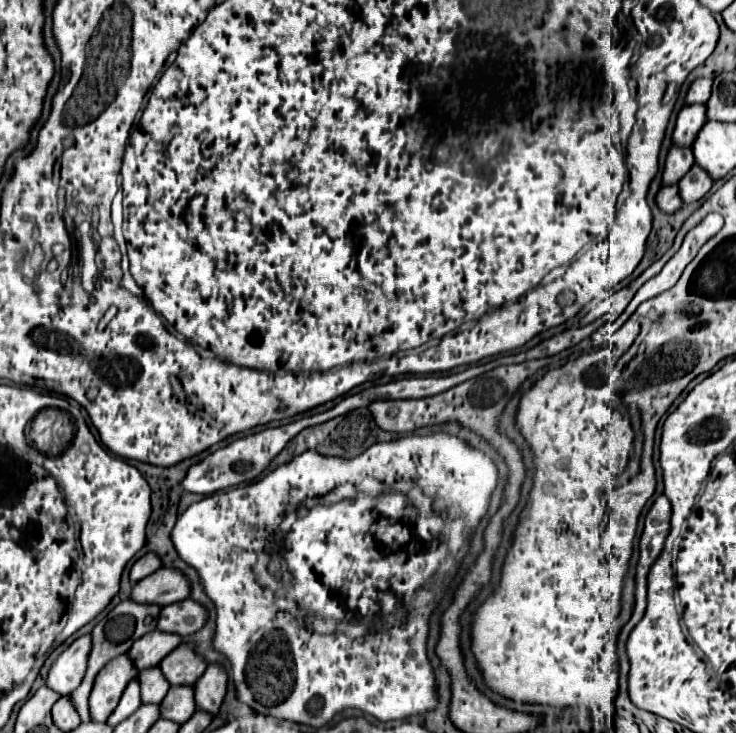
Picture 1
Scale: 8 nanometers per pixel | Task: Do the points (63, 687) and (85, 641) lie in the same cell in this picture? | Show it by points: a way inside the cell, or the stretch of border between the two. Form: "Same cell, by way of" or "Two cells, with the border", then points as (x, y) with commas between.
Same cell, by way of (62, 678), (78, 655)

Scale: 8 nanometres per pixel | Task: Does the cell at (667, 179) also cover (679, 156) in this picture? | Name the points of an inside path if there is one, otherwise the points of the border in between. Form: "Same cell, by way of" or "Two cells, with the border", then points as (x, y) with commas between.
Same cell, by way of (675, 170)

